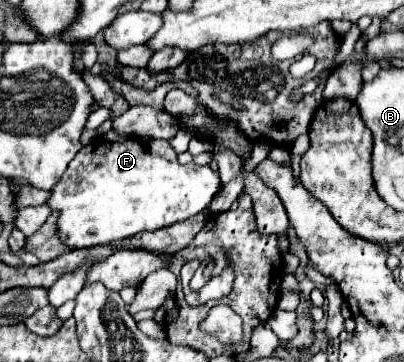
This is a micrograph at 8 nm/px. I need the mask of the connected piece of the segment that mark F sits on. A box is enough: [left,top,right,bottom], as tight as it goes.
[48,130,220,248]

